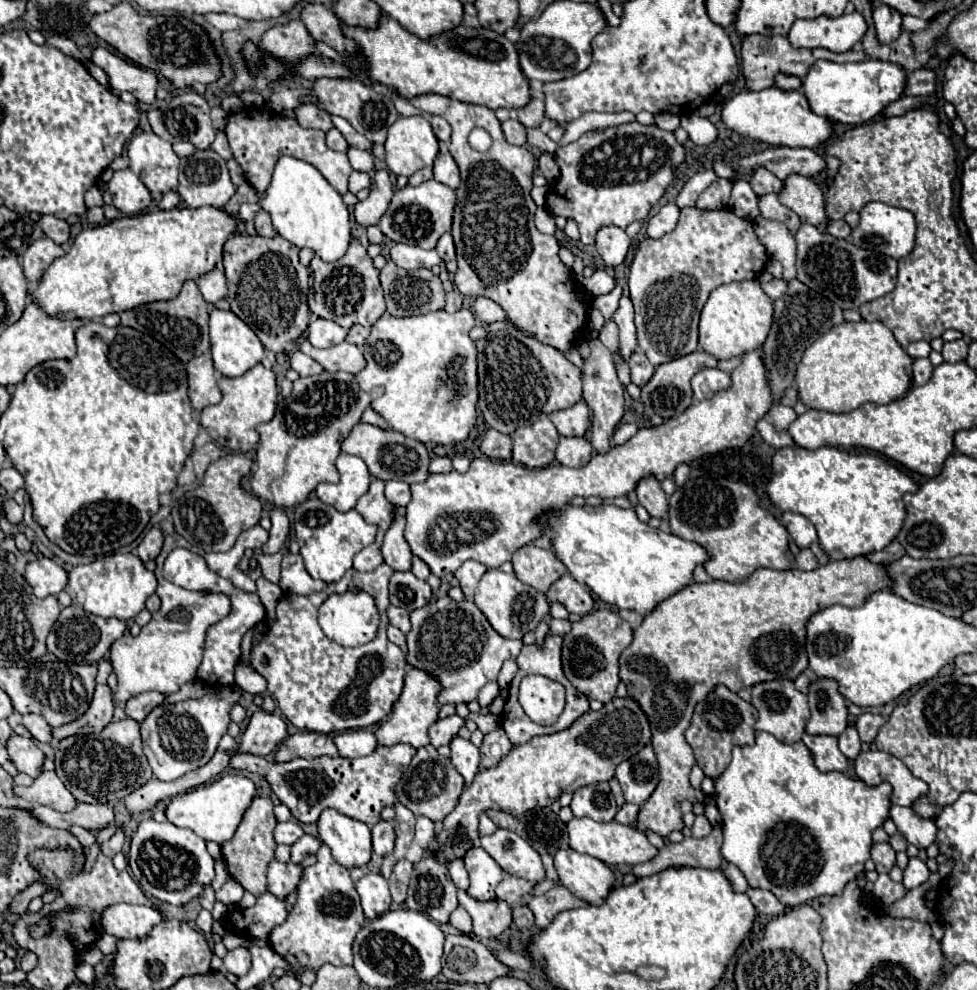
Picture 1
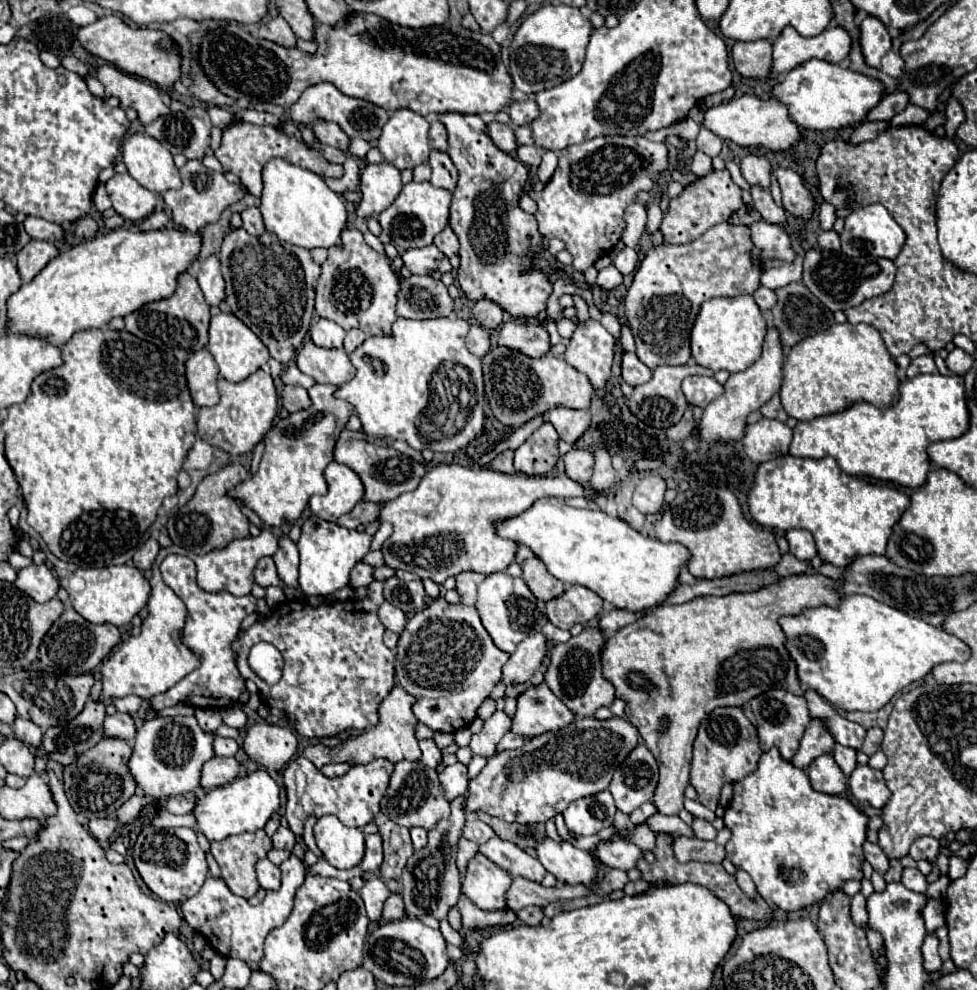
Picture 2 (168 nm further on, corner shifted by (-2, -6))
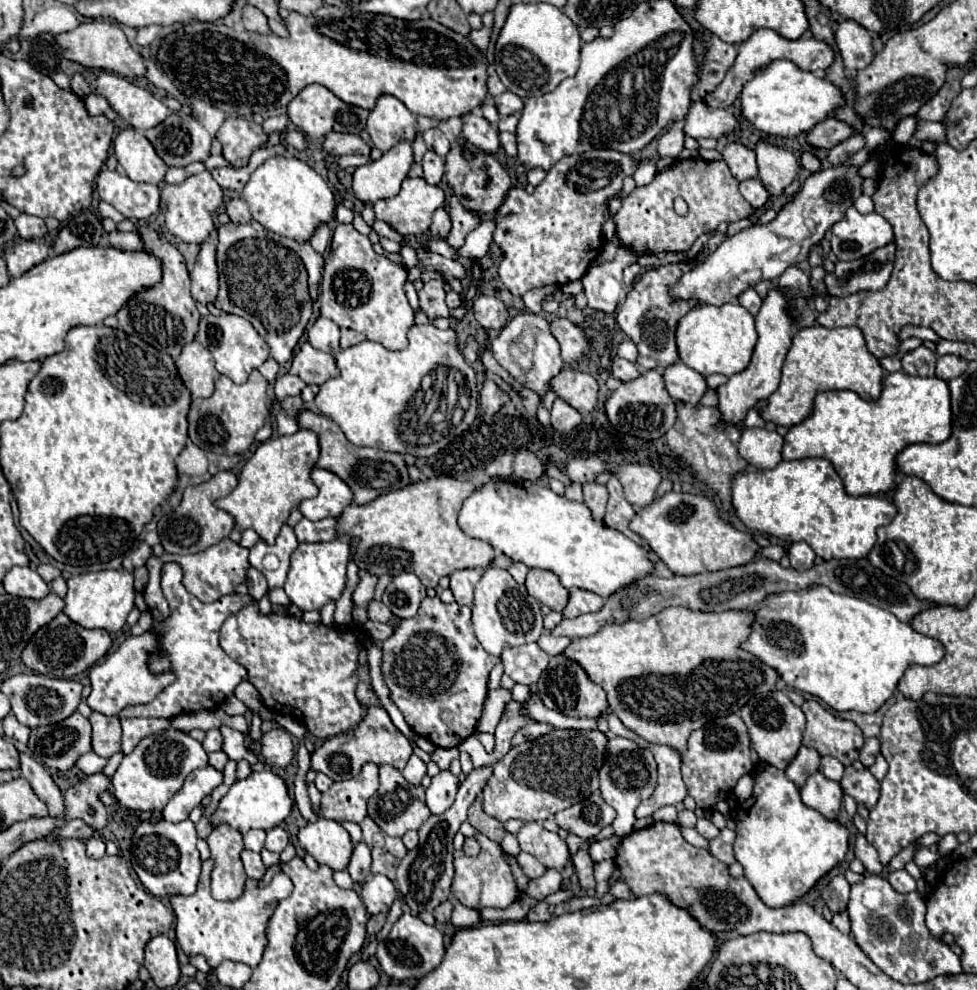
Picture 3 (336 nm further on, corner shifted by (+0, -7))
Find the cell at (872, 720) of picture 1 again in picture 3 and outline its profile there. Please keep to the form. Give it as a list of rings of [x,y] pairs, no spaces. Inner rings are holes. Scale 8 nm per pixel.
[[[869,737],[869,739],[865,739],[865,745],[861,749],[861,757],[859,759],[861,759],[861,763],[865,767],[871,767],[875,757],[877,757],[877,753],[879,753],[879,739],[877,737]]]

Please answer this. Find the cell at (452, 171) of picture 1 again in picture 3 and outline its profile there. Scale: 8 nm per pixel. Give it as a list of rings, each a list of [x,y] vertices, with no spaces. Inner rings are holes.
[[[429,149],[423,157],[423,173],[429,185],[439,185],[445,175],[445,159]]]

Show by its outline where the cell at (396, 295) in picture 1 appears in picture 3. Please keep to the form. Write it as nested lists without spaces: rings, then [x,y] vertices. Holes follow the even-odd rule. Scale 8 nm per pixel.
[[[431,279],[431,281],[427,281],[423,285],[421,291],[417,291],[419,307],[427,315],[429,321],[451,315],[451,309],[445,303],[445,289],[443,289],[443,285],[445,283],[439,281],[439,279]]]

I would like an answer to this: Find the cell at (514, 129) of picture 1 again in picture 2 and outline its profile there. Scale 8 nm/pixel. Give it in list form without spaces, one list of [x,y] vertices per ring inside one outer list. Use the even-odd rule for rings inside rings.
[[[489,122],[487,124],[487,134],[489,138],[495,142],[495,146],[507,154],[513,154],[515,148],[517,148],[517,140],[515,140],[515,134],[513,130],[507,126],[507,124],[501,124],[501,122]]]

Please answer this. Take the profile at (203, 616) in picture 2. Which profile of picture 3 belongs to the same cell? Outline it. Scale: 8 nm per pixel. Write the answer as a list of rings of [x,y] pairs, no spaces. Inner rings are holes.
[[[165,563],[163,575],[161,575],[161,587],[163,593],[171,605],[171,617],[165,619],[161,625],[155,627],[155,631],[161,631],[161,651],[151,655],[149,667],[153,673],[161,673],[165,669],[173,669],[177,679],[165,691],[153,699],[151,703],[137,705],[137,707],[125,707],[121,711],[121,719],[125,717],[177,717],[181,713],[195,713],[205,709],[217,709],[227,697],[233,695],[235,687],[247,677],[247,669],[233,661],[219,645],[219,633],[221,625],[227,617],[235,615],[243,607],[255,603],[251,595],[225,595],[213,603],[203,603],[195,595],[191,595],[185,585],[181,583],[181,565],[179,563]]]

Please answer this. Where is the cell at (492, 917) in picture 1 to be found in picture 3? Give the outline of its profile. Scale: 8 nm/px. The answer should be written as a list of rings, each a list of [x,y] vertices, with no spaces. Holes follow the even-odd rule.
[[[451,899],[453,903],[453,917],[451,917],[451,923],[455,927],[475,927],[481,923],[481,915],[477,909],[471,909],[471,907],[465,907],[461,905],[457,899]]]

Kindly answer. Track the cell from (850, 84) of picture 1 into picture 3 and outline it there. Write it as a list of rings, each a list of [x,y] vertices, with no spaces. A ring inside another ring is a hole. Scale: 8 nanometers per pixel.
[[[783,59],[769,63],[767,69],[761,69],[741,91],[743,119],[751,121],[759,131],[779,137],[797,137],[807,133],[843,105],[845,97],[837,85]]]

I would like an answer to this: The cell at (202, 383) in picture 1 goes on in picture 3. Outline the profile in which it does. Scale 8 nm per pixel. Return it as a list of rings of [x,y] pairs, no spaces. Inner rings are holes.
[[[197,341],[185,345],[175,365],[185,387],[191,391],[193,399],[213,395],[217,371],[215,371],[213,355],[209,355],[205,347],[201,347]]]

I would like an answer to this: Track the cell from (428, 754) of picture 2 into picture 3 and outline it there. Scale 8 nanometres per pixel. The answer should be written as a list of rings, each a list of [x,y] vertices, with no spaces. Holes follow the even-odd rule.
[[[411,755],[409,763],[407,763],[405,769],[403,769],[405,779],[407,779],[409,783],[413,783],[413,785],[419,785],[425,773],[427,773],[427,763],[425,763],[423,759],[419,759],[417,755]]]

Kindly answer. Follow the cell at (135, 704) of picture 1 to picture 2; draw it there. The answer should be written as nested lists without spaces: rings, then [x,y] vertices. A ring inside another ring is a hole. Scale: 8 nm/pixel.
[[[115,712],[113,716],[105,716],[103,738],[123,738],[127,742],[133,742],[133,738],[135,738],[133,718],[123,712]]]

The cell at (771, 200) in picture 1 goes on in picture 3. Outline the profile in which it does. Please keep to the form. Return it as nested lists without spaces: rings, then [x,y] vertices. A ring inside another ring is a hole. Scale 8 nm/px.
[[[747,179],[739,183],[739,191],[741,195],[749,201],[749,205],[753,207],[755,213],[761,213],[761,209],[765,207],[765,203],[769,201],[769,193],[765,191],[763,183],[759,179]]]

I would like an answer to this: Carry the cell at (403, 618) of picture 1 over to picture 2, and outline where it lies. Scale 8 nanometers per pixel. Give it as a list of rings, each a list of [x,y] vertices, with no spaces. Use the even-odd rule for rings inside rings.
[[[383,602],[383,606],[379,608],[379,618],[381,618],[383,626],[387,630],[393,630],[395,634],[399,634],[405,628],[405,614],[399,608],[391,606],[389,602]]]

